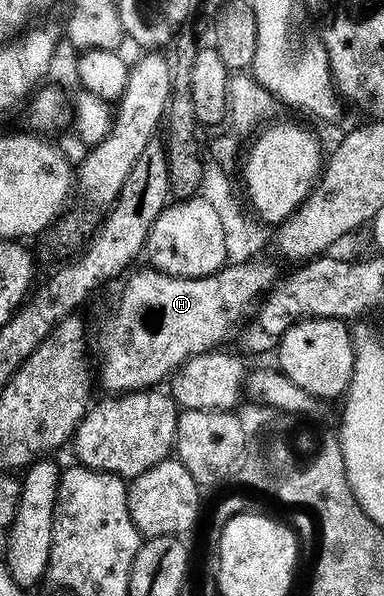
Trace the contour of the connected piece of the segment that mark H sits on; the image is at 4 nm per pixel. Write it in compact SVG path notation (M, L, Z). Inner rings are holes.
M255 257L244 263L228 263L213 275L203 275L200 279L179 279L164 271L147 270L133 270L123 280L124 292L120 295L120 304L117 305L116 312L101 325L100 332L96 335L96 351L100 354L98 383L108 393L155 388L164 378L165 382L176 374L192 356L223 348L226 344L224 342L232 334L233 338L245 326L254 308L278 282L275 265L267 263L264 257Z

